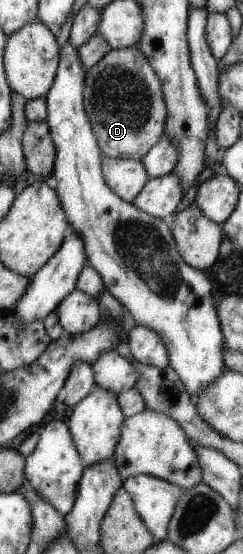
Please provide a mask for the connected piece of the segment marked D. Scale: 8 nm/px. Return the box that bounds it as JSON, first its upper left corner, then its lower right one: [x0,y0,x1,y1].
[83,46,166,160]

